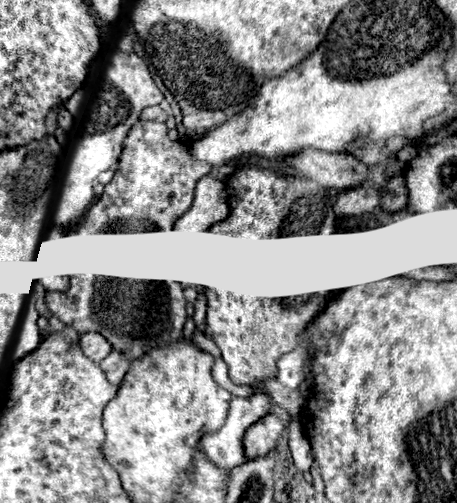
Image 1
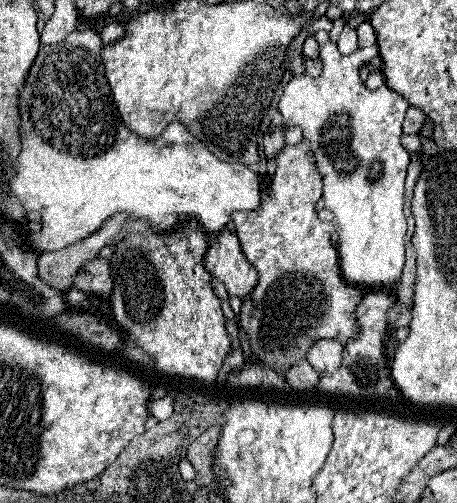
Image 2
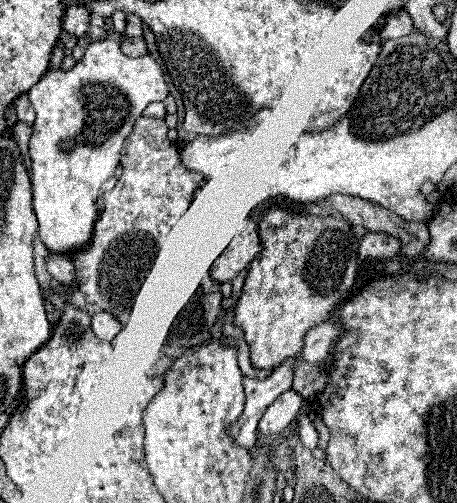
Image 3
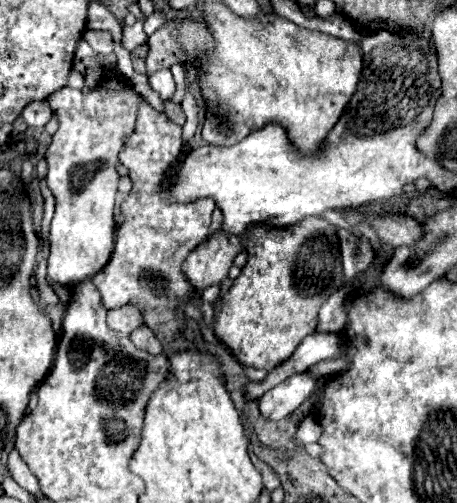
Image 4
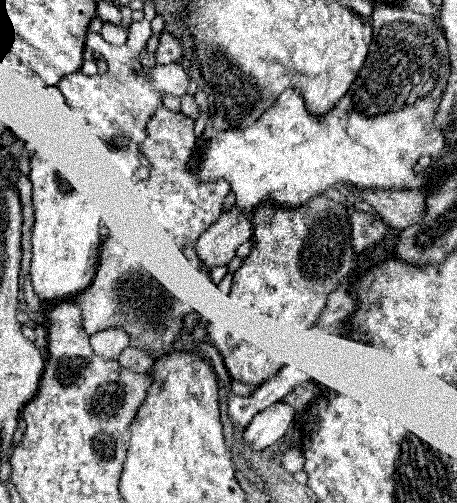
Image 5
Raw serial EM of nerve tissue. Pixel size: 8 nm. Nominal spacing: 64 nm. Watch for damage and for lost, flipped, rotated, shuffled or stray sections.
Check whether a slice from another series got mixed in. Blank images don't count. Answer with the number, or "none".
none

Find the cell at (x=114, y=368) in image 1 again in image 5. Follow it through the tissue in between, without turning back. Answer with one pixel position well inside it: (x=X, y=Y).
(x=135, y=359)

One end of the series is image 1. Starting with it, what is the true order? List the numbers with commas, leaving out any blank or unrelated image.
1, 3, 2, 5, 4

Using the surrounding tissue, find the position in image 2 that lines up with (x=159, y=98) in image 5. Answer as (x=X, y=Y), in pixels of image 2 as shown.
(x=309, y=121)

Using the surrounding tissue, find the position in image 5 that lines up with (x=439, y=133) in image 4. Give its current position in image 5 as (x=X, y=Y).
(x=443, y=115)

